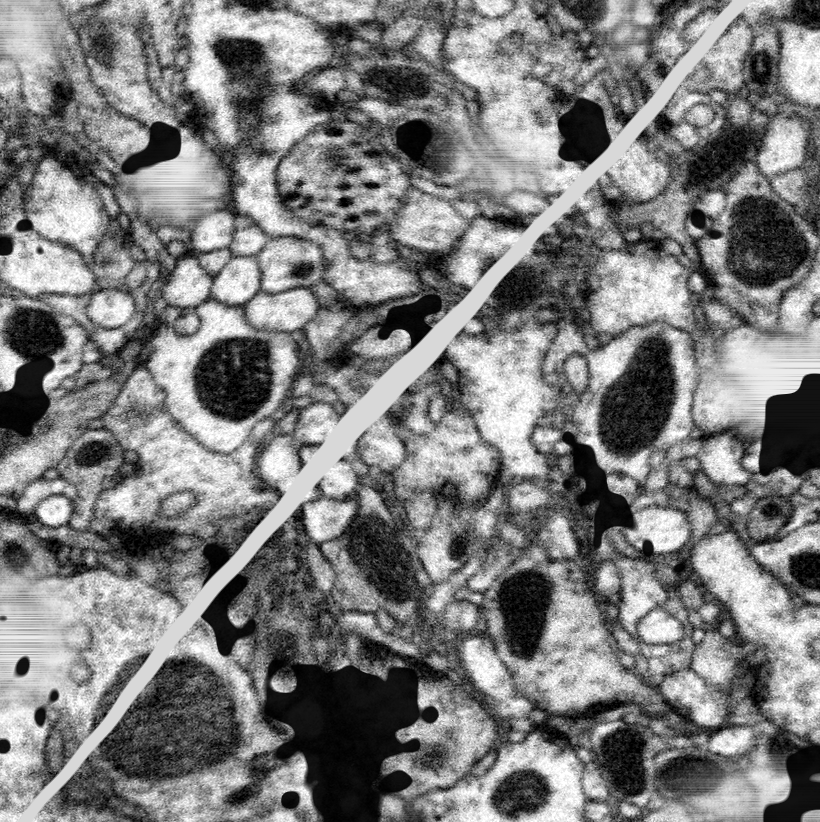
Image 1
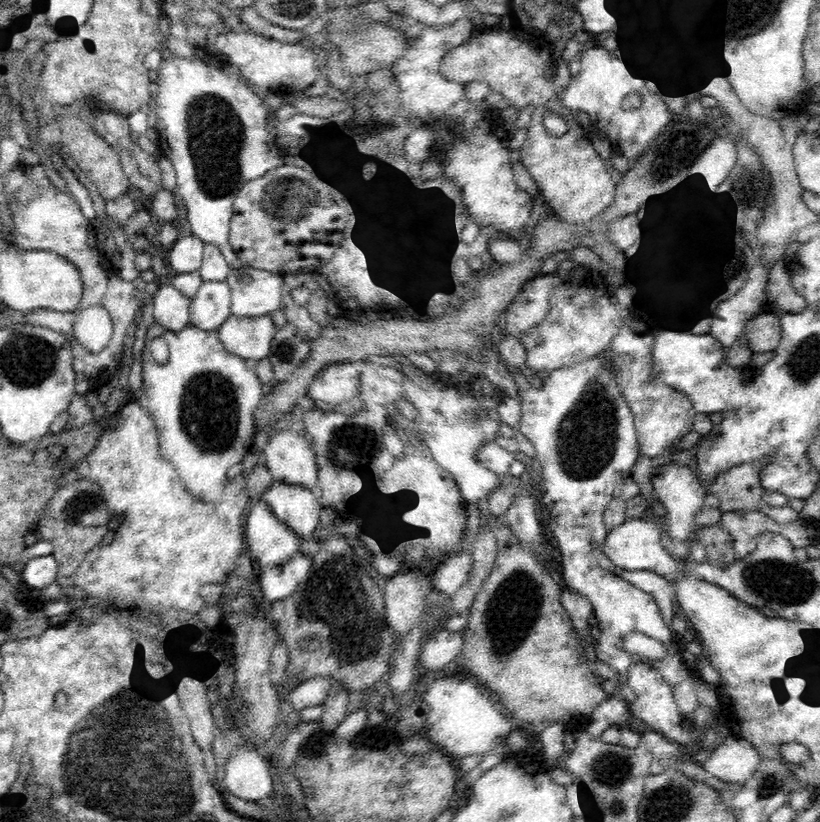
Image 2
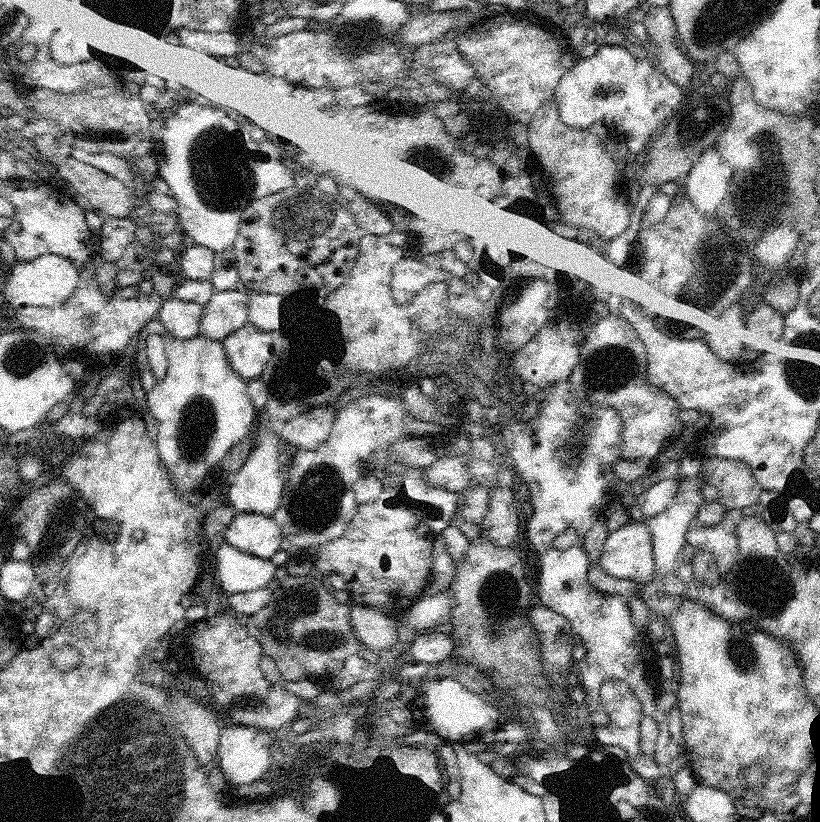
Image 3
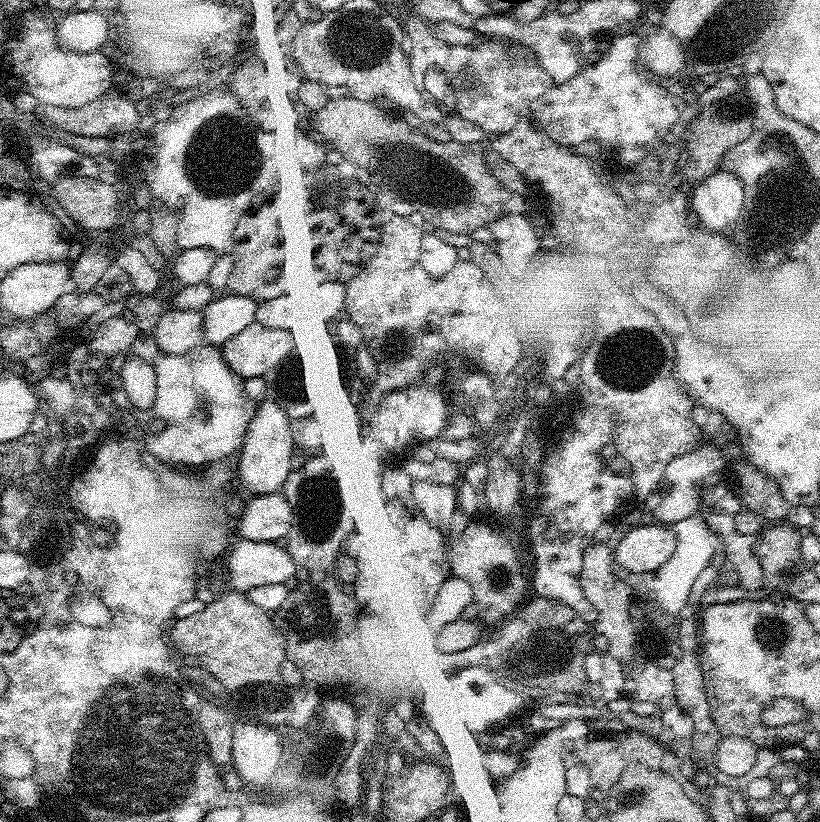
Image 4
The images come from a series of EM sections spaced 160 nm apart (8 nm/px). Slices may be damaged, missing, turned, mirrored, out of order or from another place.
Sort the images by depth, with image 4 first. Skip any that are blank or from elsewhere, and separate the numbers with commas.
4, 3, 2, 1

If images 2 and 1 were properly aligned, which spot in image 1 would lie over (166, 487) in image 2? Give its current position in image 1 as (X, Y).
(179, 438)

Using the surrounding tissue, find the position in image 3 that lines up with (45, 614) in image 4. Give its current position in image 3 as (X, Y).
(41, 633)

